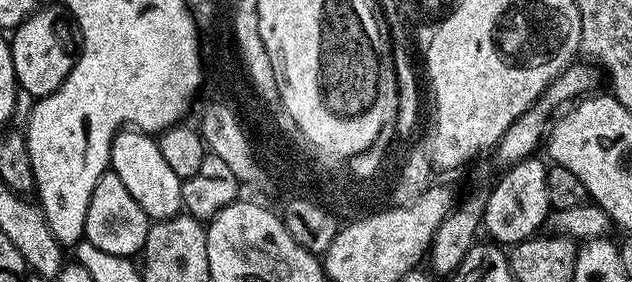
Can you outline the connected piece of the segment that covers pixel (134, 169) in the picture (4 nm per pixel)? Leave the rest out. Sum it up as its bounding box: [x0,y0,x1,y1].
[110,130,184,221]

